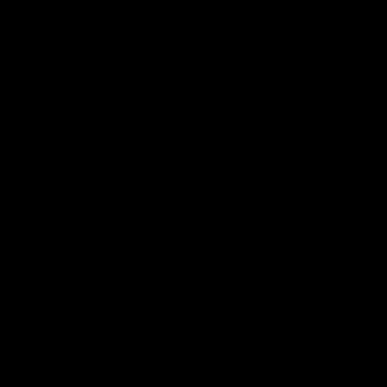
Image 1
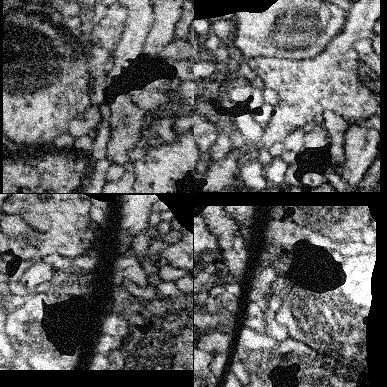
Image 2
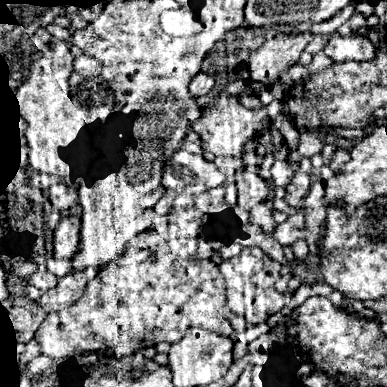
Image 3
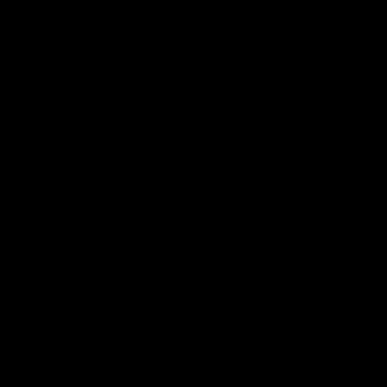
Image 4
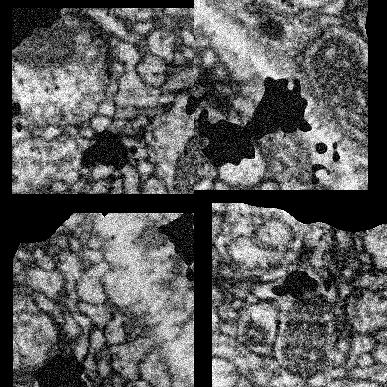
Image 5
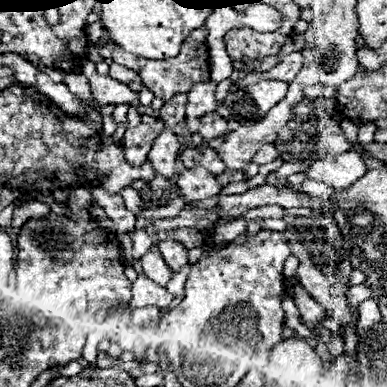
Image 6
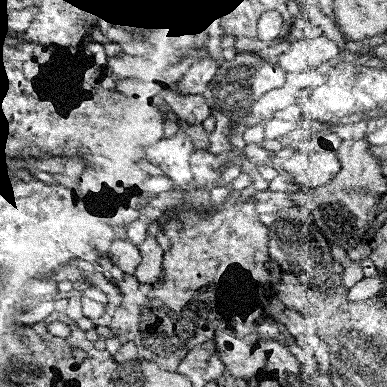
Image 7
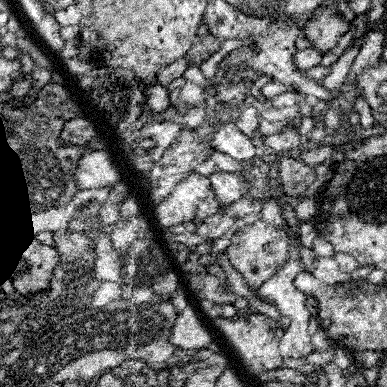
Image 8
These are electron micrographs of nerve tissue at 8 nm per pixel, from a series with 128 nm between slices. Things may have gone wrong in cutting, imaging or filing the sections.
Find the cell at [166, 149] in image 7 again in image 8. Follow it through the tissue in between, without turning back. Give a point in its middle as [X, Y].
[179, 210]

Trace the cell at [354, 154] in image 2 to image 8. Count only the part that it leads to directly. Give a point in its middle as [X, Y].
[238, 145]

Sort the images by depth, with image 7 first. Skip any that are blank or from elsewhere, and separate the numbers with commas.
7, 6, 5, 2, 8, 3

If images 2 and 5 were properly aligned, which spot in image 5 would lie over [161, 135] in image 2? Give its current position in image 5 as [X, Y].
[172, 120]

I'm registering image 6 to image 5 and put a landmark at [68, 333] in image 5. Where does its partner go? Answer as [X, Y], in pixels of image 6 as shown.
[76, 132]

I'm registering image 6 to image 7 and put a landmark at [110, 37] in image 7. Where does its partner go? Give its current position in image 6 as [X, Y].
[115, 69]

